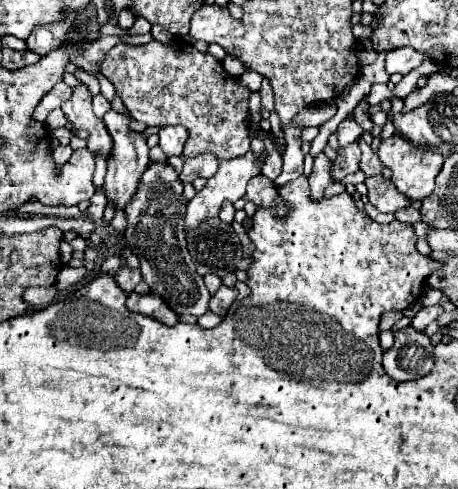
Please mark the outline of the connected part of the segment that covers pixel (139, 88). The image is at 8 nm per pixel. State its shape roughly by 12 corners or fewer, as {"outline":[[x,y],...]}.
{"outline":[[180,39],[118,43],[100,71],[182,157],[250,151],[250,89]]}

